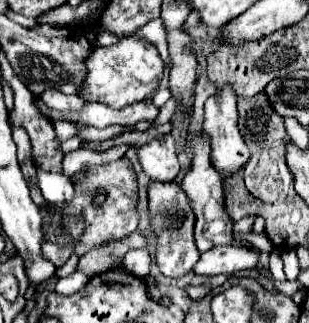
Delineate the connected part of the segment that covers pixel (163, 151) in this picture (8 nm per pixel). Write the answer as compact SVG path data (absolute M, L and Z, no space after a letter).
M159 134L151 142L139 146L139 164L151 180L173 180L179 174L179 160L173 136Z

